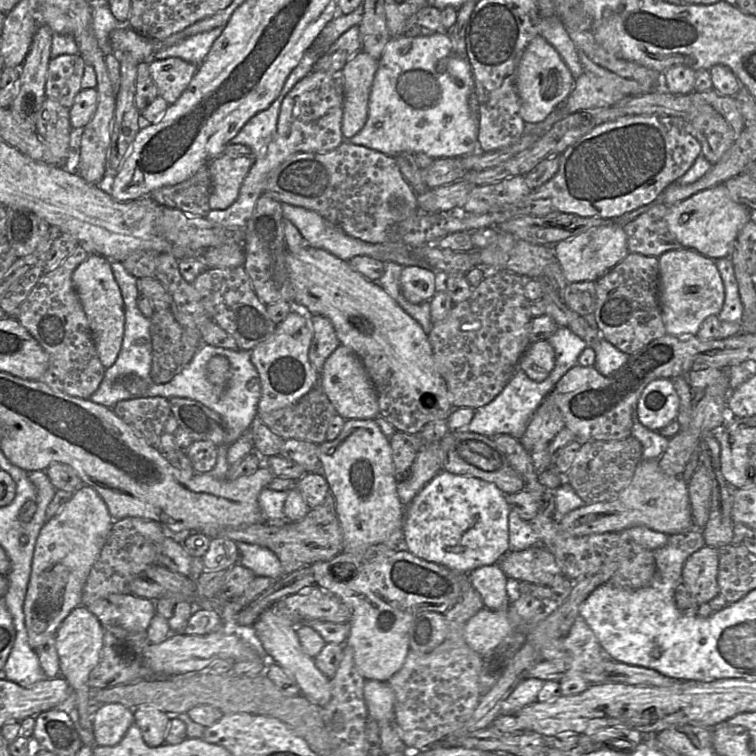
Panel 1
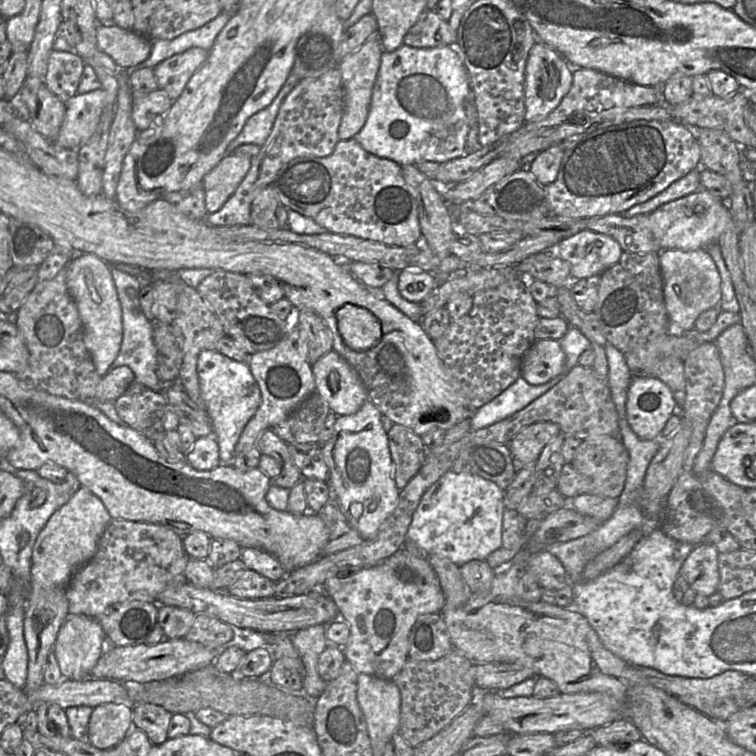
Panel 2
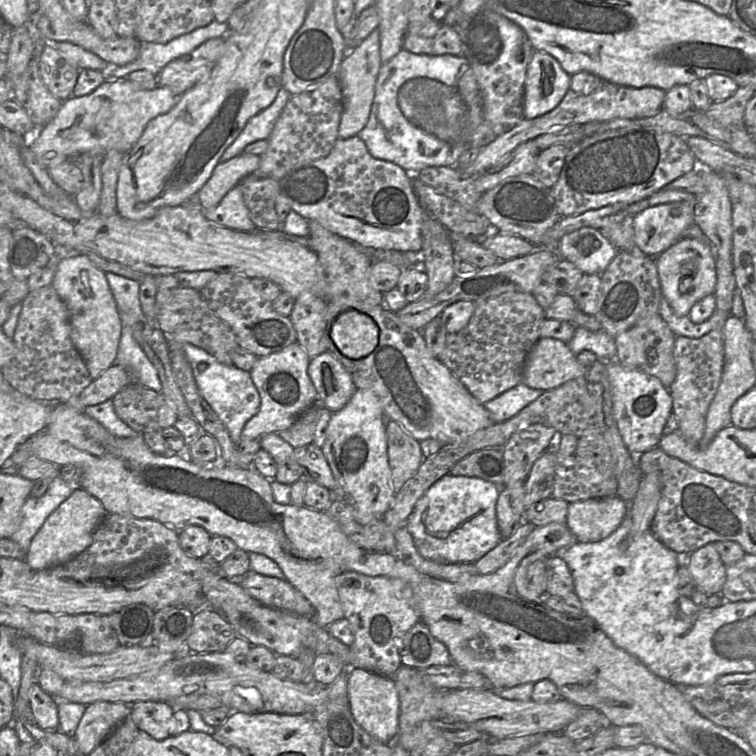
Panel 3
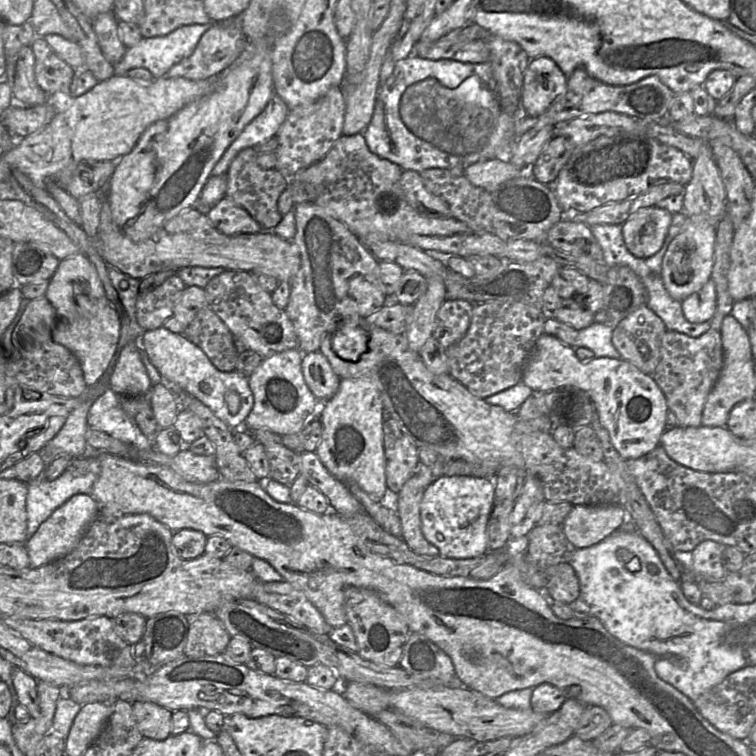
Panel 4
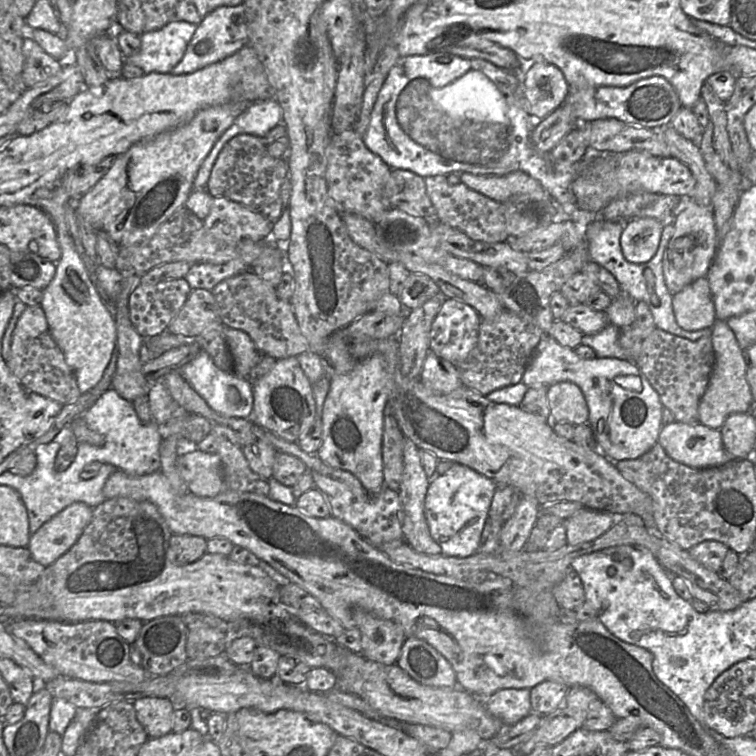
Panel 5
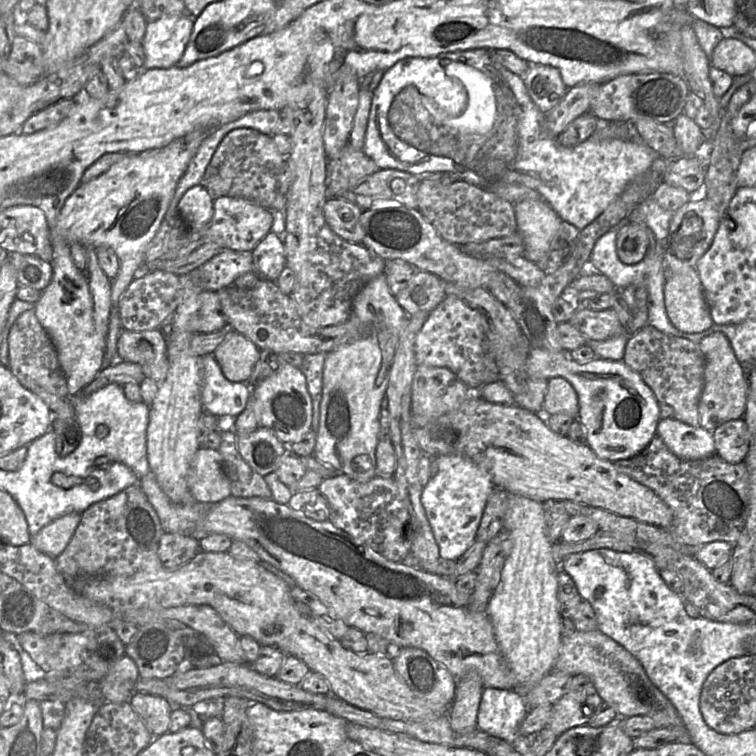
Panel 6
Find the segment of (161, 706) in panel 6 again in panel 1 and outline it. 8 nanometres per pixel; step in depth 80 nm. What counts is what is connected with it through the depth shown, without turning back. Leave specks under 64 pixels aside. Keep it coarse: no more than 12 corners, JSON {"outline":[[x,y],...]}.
{"outline":[[155,707],[134,709],[134,722],[150,747],[165,743],[177,715]]}

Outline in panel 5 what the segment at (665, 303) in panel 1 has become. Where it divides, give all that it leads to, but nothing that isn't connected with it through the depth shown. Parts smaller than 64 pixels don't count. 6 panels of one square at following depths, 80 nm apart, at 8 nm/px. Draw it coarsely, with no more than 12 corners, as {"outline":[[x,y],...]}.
{"outline":[[685,200],[663,256],[673,295],[706,277],[717,251],[712,207]]}

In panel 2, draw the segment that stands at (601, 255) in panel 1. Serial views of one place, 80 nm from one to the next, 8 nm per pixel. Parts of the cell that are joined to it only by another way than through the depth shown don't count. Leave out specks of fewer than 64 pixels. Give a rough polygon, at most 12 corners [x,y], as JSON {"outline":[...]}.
{"outline":[[584,229],[556,254],[572,280],[601,275],[623,250],[612,237]]}

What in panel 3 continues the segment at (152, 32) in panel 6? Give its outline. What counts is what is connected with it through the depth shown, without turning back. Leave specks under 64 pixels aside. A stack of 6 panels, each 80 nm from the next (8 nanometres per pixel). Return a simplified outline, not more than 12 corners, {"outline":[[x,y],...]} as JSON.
{"outline":[[213,20],[165,43],[139,40],[135,60],[100,72],[126,78],[148,70],[157,76],[172,60],[211,38],[225,37],[226,22]]}

